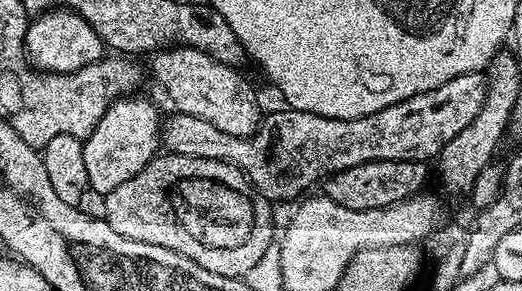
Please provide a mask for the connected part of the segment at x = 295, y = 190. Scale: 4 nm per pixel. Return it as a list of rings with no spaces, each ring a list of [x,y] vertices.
[[[479,72],[460,74],[452,78],[452,82],[438,84],[426,92],[416,94],[412,98],[404,98],[376,114],[368,114],[364,118],[341,120],[340,118],[324,118],[311,112],[265,113],[257,132],[250,136],[229,136],[224,130],[216,130],[210,122],[202,118],[189,116],[180,111],[173,113],[170,121],[160,128],[160,144],[167,153],[176,156],[212,158],[220,162],[228,162],[236,166],[250,181],[253,191],[266,200],[290,200],[293,196],[301,197],[314,183],[335,173],[348,170],[352,166],[376,162],[377,160],[413,160],[430,162],[442,151],[442,147],[455,137],[476,114],[480,114],[482,103],[486,97],[486,77]]]

